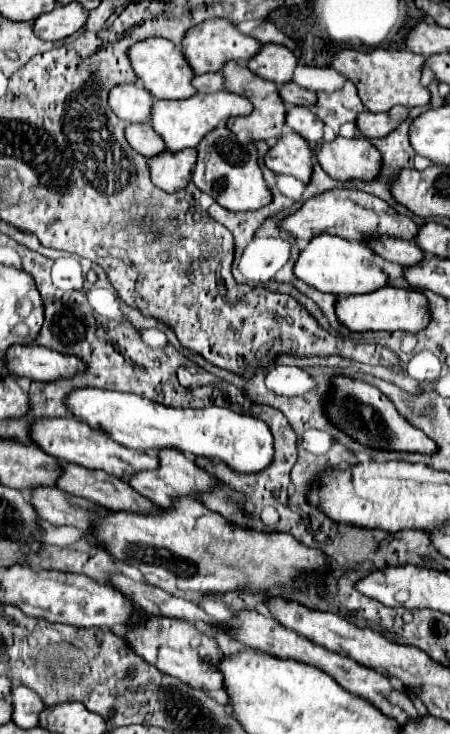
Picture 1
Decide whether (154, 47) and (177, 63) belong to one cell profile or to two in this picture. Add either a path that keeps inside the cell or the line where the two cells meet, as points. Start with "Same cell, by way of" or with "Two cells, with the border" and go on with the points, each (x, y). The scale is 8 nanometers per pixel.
Same cell, by way of (166, 56)

